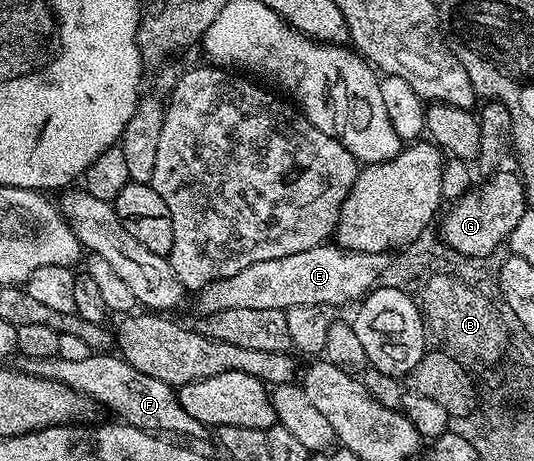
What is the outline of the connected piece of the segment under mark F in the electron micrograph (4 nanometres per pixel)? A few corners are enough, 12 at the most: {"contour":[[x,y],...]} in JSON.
{"contour":[[119,353],[21,357],[125,426],[205,437],[173,386]]}

